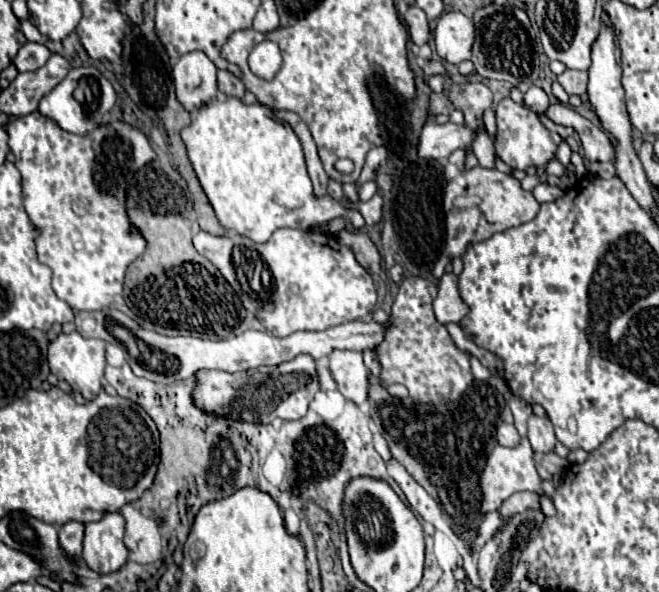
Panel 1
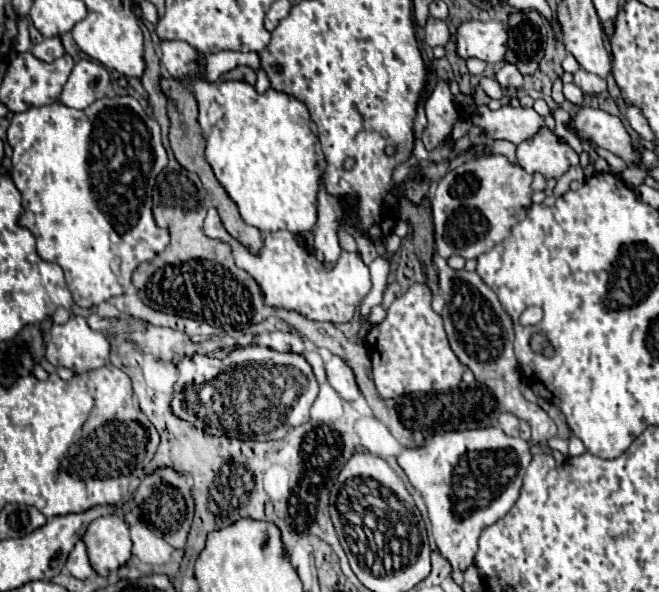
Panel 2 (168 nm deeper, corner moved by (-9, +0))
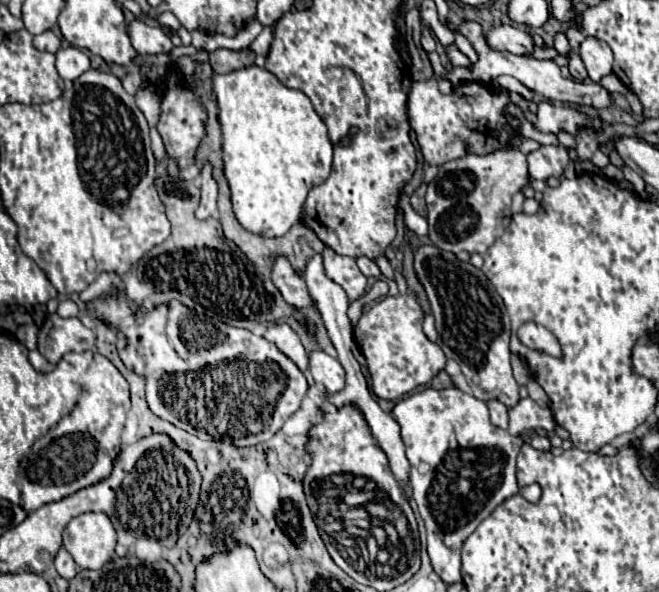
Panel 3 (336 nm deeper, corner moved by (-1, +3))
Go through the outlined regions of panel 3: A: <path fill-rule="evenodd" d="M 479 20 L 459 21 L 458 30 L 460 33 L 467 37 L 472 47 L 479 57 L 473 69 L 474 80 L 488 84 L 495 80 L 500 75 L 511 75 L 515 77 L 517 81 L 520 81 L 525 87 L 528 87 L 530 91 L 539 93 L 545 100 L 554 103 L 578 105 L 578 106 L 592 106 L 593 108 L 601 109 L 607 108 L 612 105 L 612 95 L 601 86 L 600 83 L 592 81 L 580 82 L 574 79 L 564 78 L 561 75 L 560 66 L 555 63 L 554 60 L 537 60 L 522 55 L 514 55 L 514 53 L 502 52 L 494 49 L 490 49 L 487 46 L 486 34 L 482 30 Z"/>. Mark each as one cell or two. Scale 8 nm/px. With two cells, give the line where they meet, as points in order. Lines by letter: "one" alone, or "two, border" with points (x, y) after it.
A: one

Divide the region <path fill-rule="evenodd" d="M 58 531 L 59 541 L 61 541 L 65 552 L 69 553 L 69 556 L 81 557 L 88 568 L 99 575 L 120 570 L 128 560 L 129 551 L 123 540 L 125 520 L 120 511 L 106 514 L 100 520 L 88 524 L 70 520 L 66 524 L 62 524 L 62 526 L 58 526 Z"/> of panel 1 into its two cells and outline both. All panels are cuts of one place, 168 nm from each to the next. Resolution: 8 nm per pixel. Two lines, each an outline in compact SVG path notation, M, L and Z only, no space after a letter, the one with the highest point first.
M120 511L85 524L81 559L99 575L120 570L129 556L124 535L125 520Z
M70 520L62 526L58 526L59 541L62 548L69 556L81 557L83 552L83 538L85 533L85 524Z

